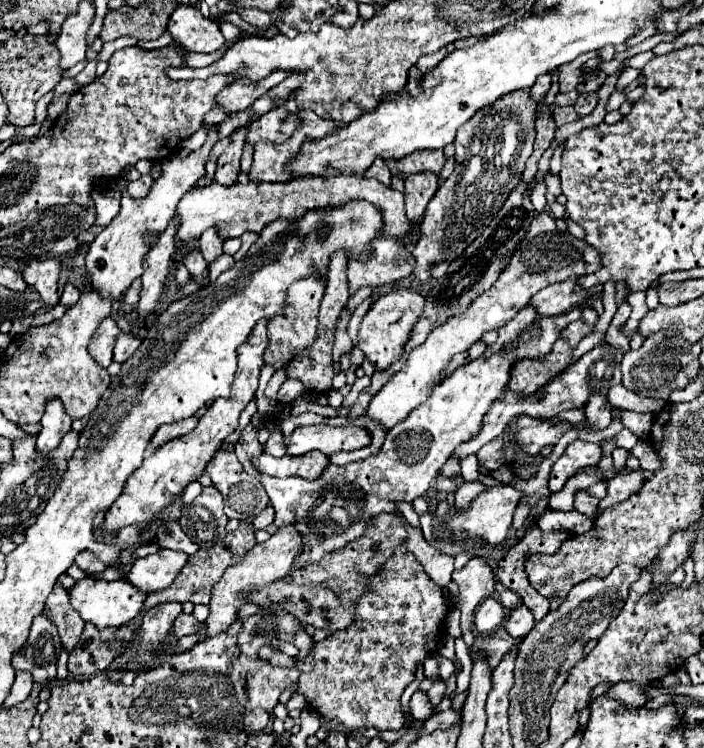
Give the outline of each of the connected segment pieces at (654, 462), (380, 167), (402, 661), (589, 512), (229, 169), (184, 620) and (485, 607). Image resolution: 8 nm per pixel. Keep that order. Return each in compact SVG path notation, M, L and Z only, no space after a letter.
M638 443L638 449L634 447L632 453L638 457L638 461L640 461L640 465L642 465L644 469L656 471L656 469L660 467L660 459L658 459L658 455L654 453L654 449L650 447L650 443Z
M376 159L376 161L372 163L372 167L364 173L364 177L374 177L374 179L378 179L380 183L390 185L390 169L386 167L384 159Z
M398 545L382 567L384 569L370 577L370 589L358 599L354 607L354 623L346 631L336 631L326 641L316 643L308 657L296 659L276 651L271 645L264 645L258 650L258 656L263 660L298 669L298 691L306 695L312 711L330 719L338 719L348 729L376 727L380 731L398 731L404 725L400 697L414 681L418 663L424 663L424 659L436 651L446 613L450 609L442 589L426 575L422 563L412 553L408 553L404 545Z
M578 491L576 493L576 511L586 515L586 517L590 517L590 519L596 519L598 503L600 503L600 499L590 497L586 491Z
M242 125L240 129L236 129L232 135L230 135L230 145L224 149L224 153L218 157L218 163L216 163L216 173L214 173L214 179L220 183L220 185L232 185L236 181L236 175L238 175L238 169L240 169L240 155L242 155L242 147L244 147L244 141L246 141L246 131L248 131L248 125Z
M182 613L182 615L176 617L176 621L174 621L174 625L172 625L172 635L174 635L176 639L180 639L180 637L184 637L184 635L198 633L200 626L201 624L194 619L194 615Z
M488 597L480 603L480 607L476 609L476 617L474 617L474 625L476 631L482 635L494 633L496 627L500 627L500 623L504 621L504 607L500 605L498 599Z

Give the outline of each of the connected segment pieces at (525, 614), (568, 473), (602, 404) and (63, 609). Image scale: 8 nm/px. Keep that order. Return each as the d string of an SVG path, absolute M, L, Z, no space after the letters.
M518 603L518 605L508 613L506 623L504 623L506 631L508 631L512 637L516 637L516 639L522 639L524 633L528 633L528 631L532 629L532 625L534 625L534 617L532 617L530 609L526 609L522 603Z
M574 441L566 447L564 455L552 465L552 473L550 473L550 481L548 481L548 489L552 493L560 491L564 487L564 483L576 475L580 469L584 467L592 467L598 465L602 459L602 449L600 445L594 443L584 443L584 441Z
M606 393L590 395L584 405L584 413L586 413L588 423L592 425L590 431L600 431L600 429L608 427L612 421L612 405L610 405Z
M56 583L54 586L54 591L50 593L48 601L46 601L46 609L44 609L44 615L50 617L50 621L60 629L66 629L60 639L62 643L66 645L66 649L70 651L76 641L80 639L82 635L82 629L84 629L84 621L82 617L72 609L72 605L68 603L68 591Z

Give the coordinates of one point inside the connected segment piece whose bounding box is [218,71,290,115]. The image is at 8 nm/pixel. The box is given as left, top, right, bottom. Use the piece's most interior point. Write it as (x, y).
(239, 95)

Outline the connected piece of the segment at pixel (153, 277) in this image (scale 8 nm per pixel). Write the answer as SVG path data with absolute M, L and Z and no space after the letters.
M176 215L144 257L144 275L140 277L142 293L140 293L140 303L138 303L140 317L150 315L152 309L160 301L160 295L164 289L164 279L166 279L168 267L170 267L168 261L170 261L172 253L176 251L176 229L178 227L180 227L180 217Z

